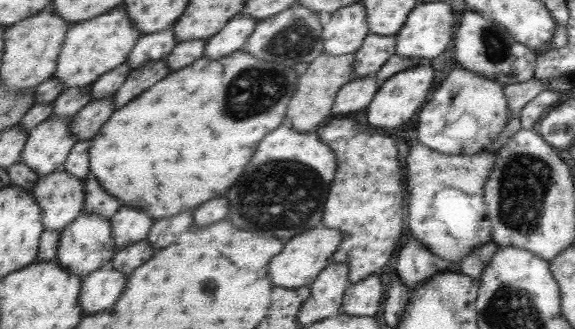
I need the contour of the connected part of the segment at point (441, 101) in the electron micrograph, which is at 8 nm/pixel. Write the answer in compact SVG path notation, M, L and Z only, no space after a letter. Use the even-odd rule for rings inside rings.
M463 66L453 67L443 83L428 99L419 113L419 142L431 150L450 155L474 155L489 150L499 133L511 118L504 85L481 74L475 74ZM453 87L459 87L459 95L451 97Z

